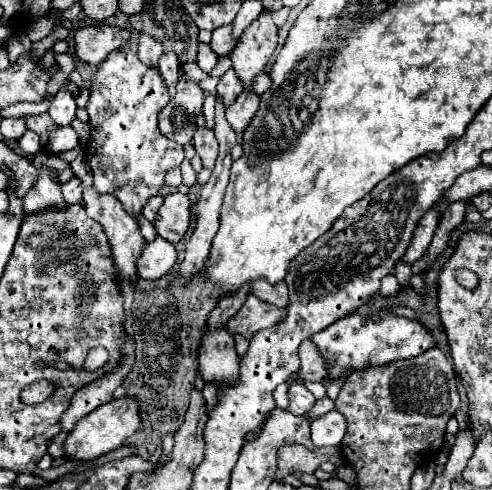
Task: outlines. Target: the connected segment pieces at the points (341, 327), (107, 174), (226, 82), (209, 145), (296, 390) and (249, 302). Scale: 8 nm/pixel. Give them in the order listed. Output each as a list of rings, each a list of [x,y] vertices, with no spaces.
[[[356,312],[332,322],[328,328],[312,336],[312,342],[330,360],[330,378],[338,378],[340,374],[366,368],[368,364],[388,364],[400,358],[414,358],[436,346],[436,340],[430,330],[418,320],[384,314],[384,318],[374,324],[366,316],[360,316]]]
[[[112,52],[108,60],[92,74],[90,102],[86,112],[90,116],[92,140],[86,156],[94,174],[94,188],[100,194],[116,196],[124,210],[140,218],[142,208],[152,196],[158,196],[166,184],[166,172],[180,168],[184,150],[180,144],[168,140],[158,130],[158,112],[168,104],[170,94],[156,68],[138,60],[136,54]]]
[[[228,70],[228,72],[220,78],[218,88],[216,88],[218,98],[222,100],[222,104],[224,104],[224,106],[234,104],[234,102],[236,102],[236,98],[238,98],[238,94],[240,94],[242,90],[244,90],[244,88],[242,88],[240,80],[236,78],[236,74],[234,74],[232,70]]]
[[[208,128],[196,130],[196,132],[194,132],[194,138],[192,138],[192,144],[194,144],[198,156],[202,158],[204,168],[212,170],[212,168],[214,168],[214,160],[216,160],[216,156],[218,156],[218,144],[216,144],[214,132],[208,130]]]
[[[290,384],[290,412],[292,414],[308,414],[310,408],[314,406],[316,398],[306,390],[304,384]]]
[[[248,294],[244,306],[230,318],[228,330],[232,334],[242,334],[244,338],[250,340],[254,336],[254,332],[276,324],[276,320],[280,320],[280,316],[284,316],[284,310],[274,308],[272,304],[260,302],[256,296]]]

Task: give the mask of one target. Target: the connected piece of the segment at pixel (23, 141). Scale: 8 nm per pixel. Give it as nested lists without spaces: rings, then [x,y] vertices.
[[[28,130],[28,132],[18,140],[18,146],[20,146],[20,150],[22,150],[24,154],[34,156],[34,154],[40,150],[40,136],[38,136],[36,132]]]

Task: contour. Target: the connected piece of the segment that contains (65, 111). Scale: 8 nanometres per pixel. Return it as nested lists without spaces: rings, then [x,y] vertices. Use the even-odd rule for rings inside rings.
[[[62,86],[54,96],[48,114],[56,126],[70,126],[72,120],[76,118],[76,102],[72,94],[66,90],[66,86]]]

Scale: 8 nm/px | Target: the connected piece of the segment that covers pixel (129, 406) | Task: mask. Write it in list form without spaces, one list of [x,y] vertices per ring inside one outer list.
[[[124,396],[118,400],[110,400],[108,404],[96,408],[94,412],[90,412],[88,416],[84,416],[76,428],[70,432],[68,440],[66,440],[66,454],[72,460],[92,460],[98,458],[110,450],[116,450],[124,444],[126,438],[130,438],[138,428],[140,428],[142,420],[140,420],[140,406],[138,400]]]

